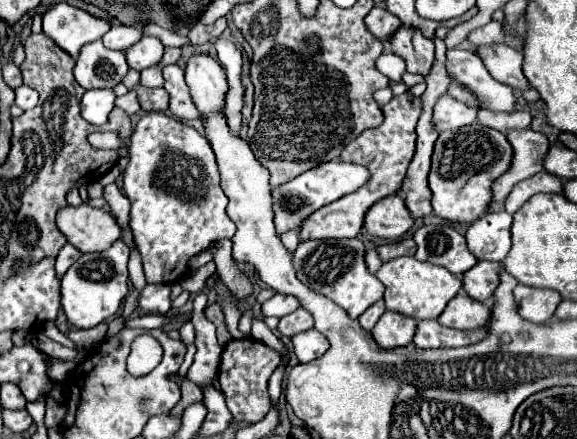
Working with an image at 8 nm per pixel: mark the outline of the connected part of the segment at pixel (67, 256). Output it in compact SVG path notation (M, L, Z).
M65 244L65 246L61 248L61 252L59 252L59 256L55 258L57 278L61 278L61 276L67 272L67 268L69 268L75 260L79 260L79 256L81 256L81 252L79 252L77 248L71 248L71 244Z

